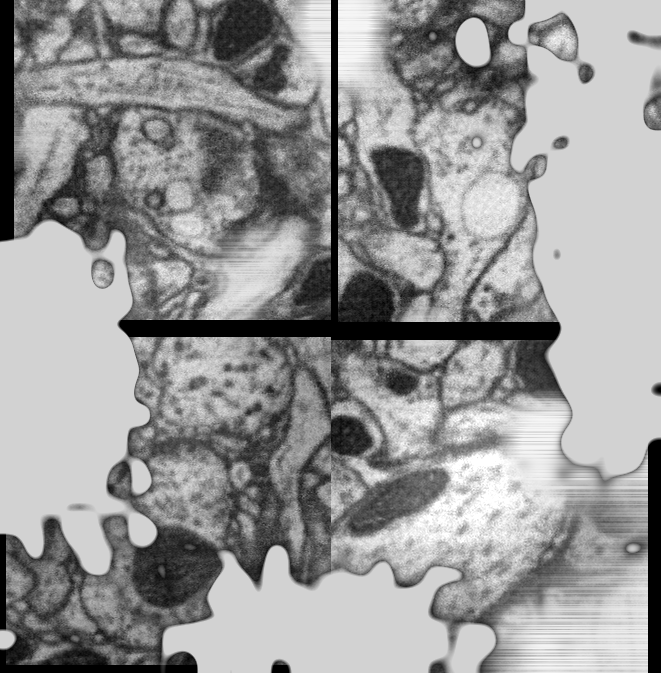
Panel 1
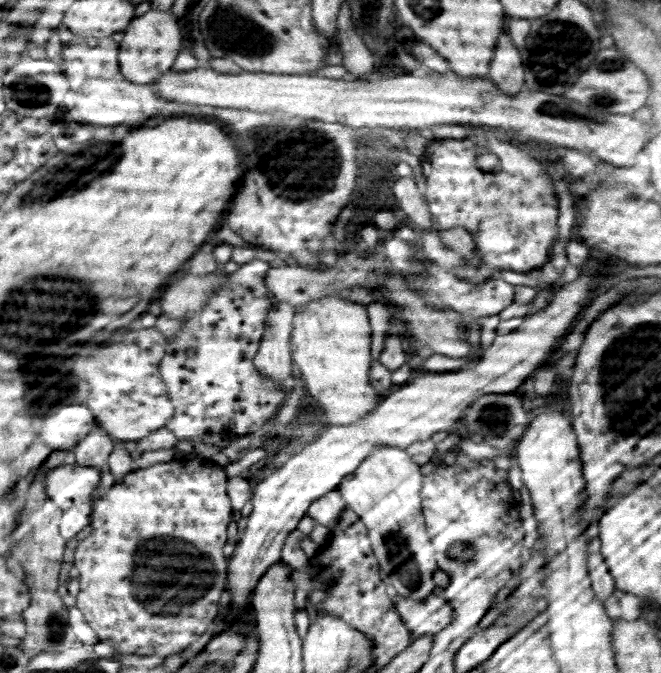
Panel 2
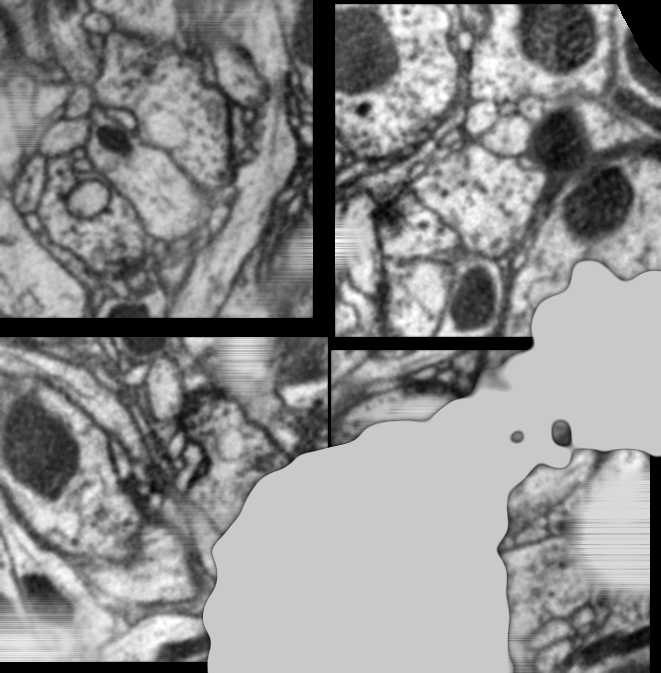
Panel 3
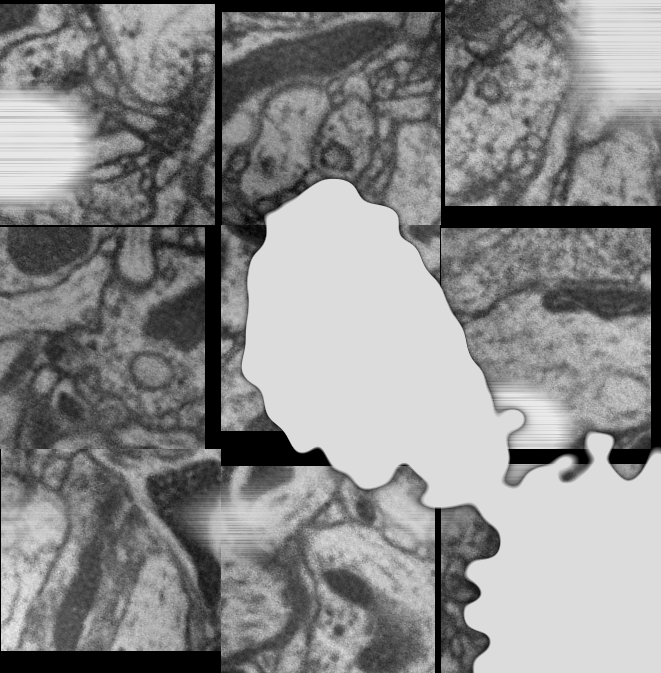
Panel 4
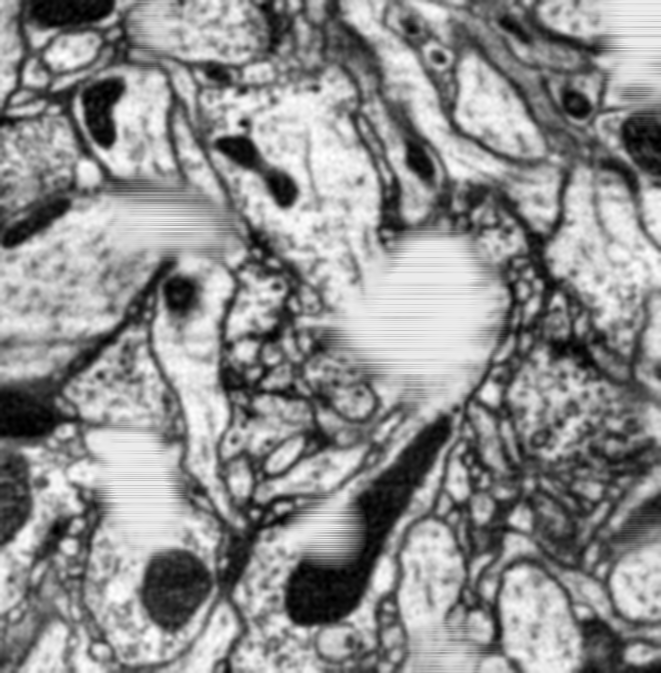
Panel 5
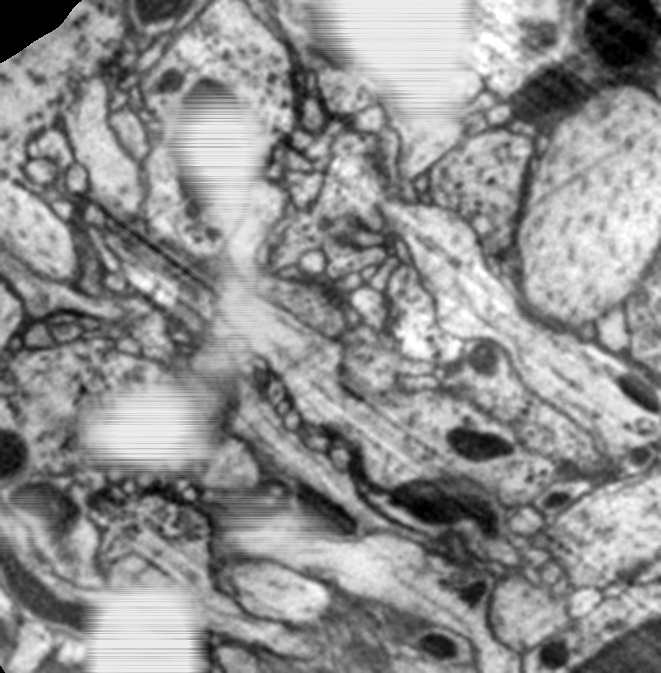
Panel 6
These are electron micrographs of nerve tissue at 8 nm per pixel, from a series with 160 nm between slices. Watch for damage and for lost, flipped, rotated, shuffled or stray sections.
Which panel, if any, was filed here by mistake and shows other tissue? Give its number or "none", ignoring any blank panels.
none

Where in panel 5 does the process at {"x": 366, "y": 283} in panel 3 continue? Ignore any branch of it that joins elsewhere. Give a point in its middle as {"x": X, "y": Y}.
{"x": 241, "y": 481}

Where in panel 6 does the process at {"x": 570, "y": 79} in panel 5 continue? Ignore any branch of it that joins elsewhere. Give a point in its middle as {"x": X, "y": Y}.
{"x": 240, "y": 666}

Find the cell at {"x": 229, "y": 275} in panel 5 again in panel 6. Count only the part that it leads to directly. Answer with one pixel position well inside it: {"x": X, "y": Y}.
{"x": 622, "y": 408}

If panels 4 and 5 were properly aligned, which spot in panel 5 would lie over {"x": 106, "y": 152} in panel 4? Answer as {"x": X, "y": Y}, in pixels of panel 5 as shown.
{"x": 352, "y": 366}

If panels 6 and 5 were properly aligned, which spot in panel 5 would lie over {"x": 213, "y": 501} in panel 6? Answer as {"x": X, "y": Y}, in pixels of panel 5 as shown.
{"x": 517, "y": 259}

